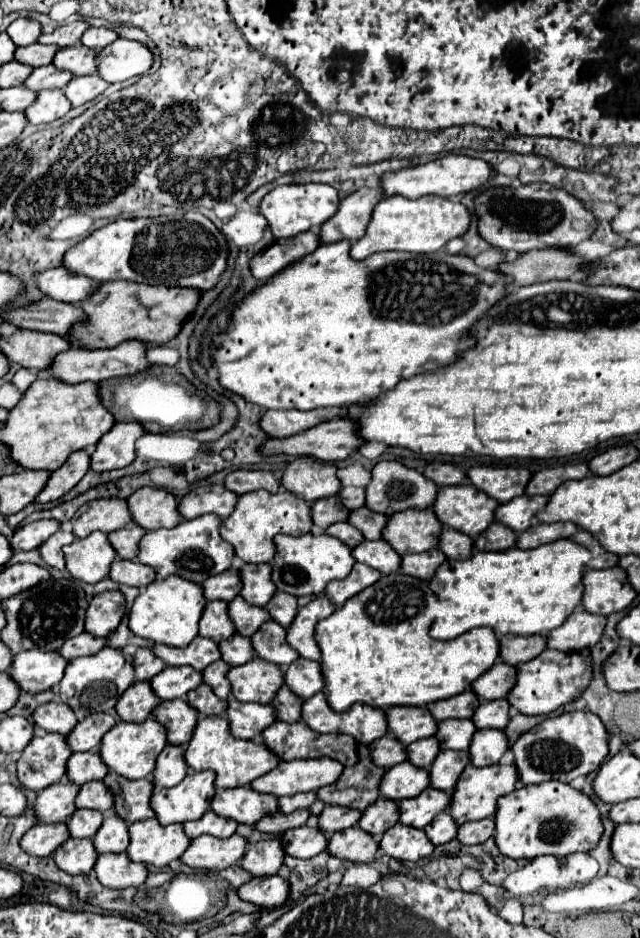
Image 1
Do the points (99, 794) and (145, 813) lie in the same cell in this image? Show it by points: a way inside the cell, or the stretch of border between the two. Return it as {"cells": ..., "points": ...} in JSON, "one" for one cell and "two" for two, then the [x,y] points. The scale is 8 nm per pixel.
{"cells":"two","points":[[102,780],[102,782],[105,785],[107,785],[107,787],[111,788],[112,794],[115,796],[115,808],[113,811]]}

